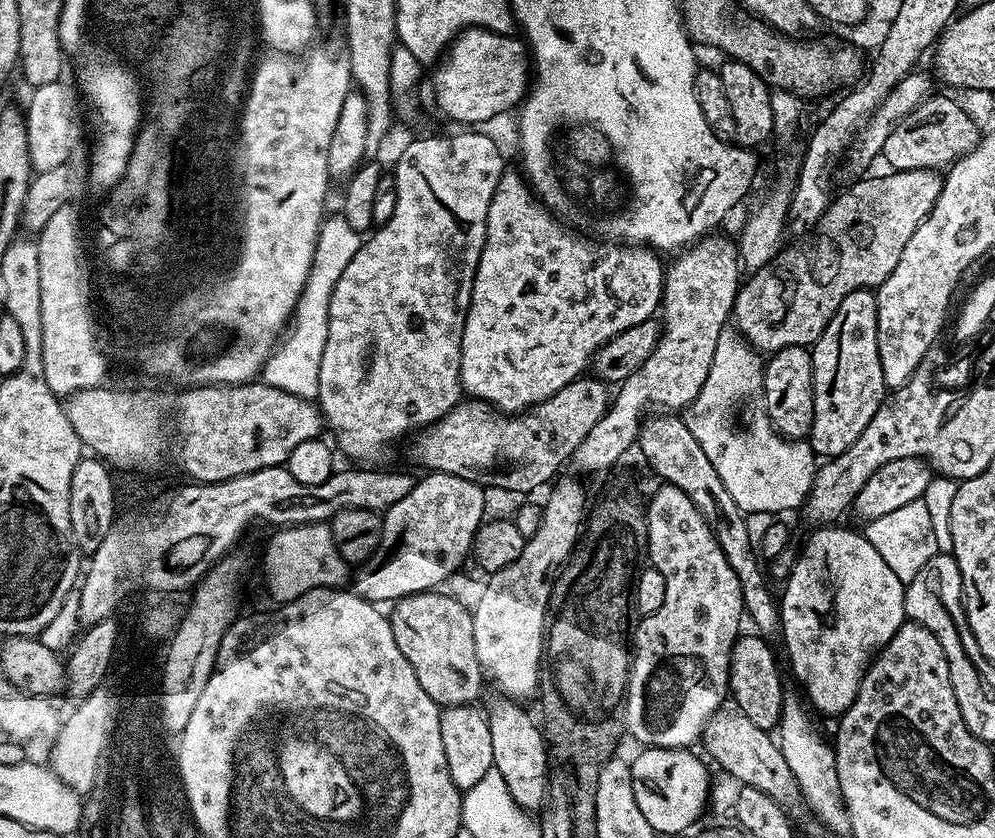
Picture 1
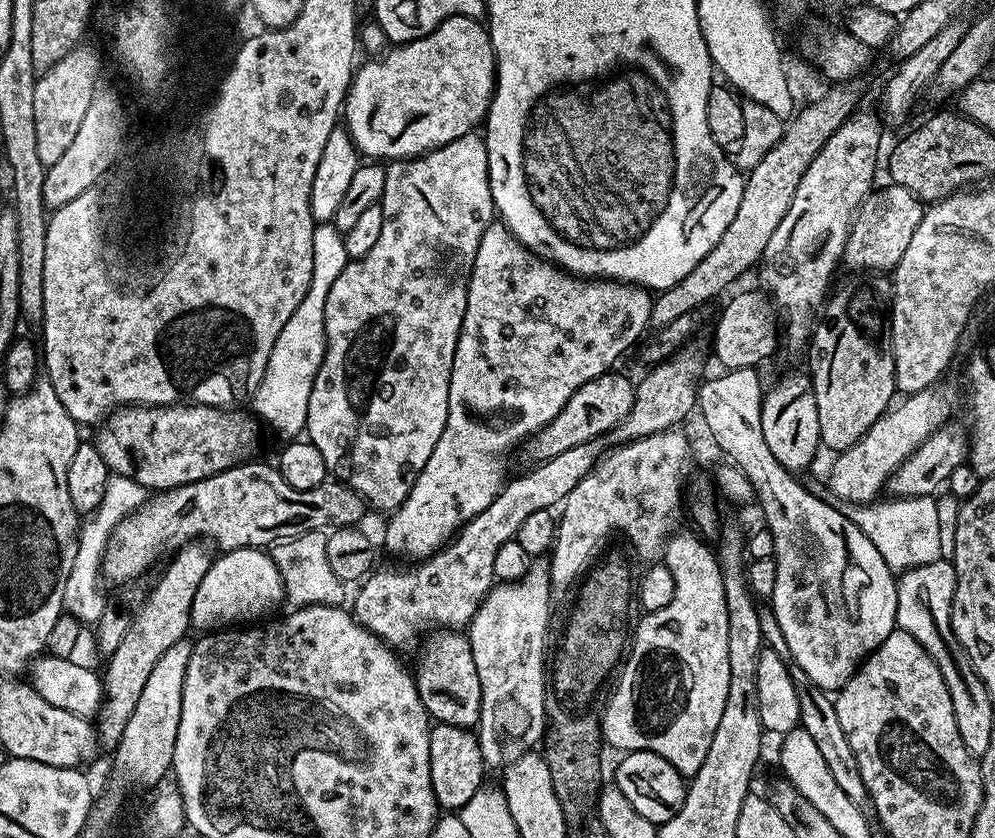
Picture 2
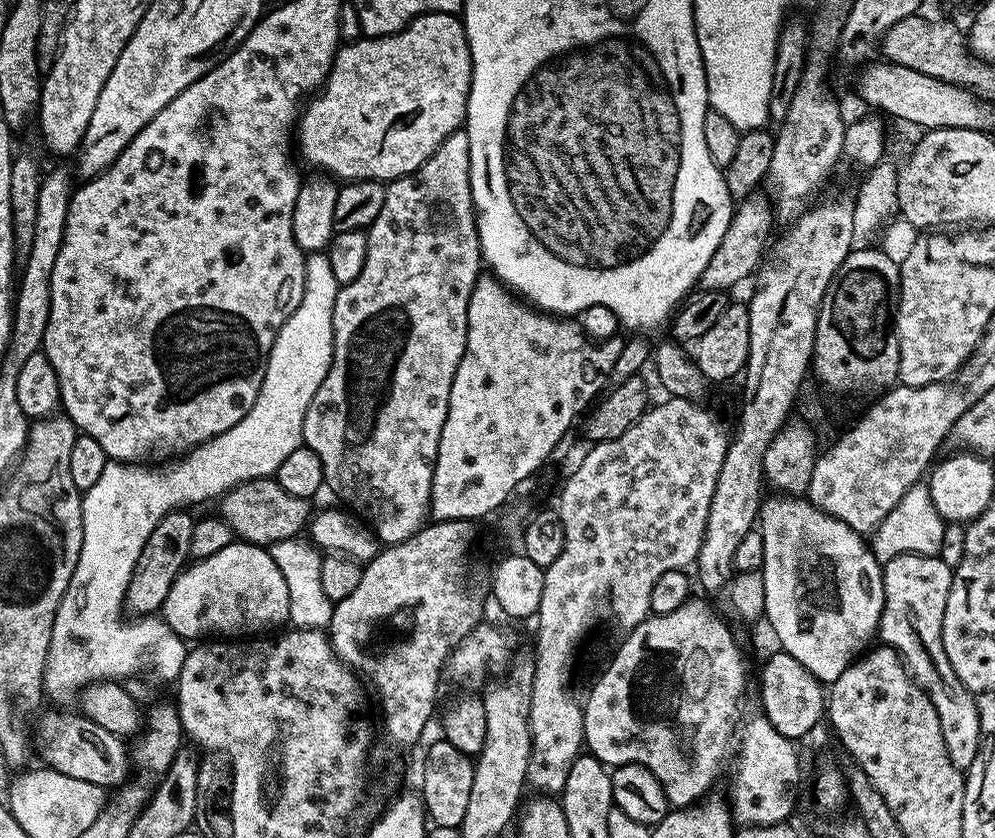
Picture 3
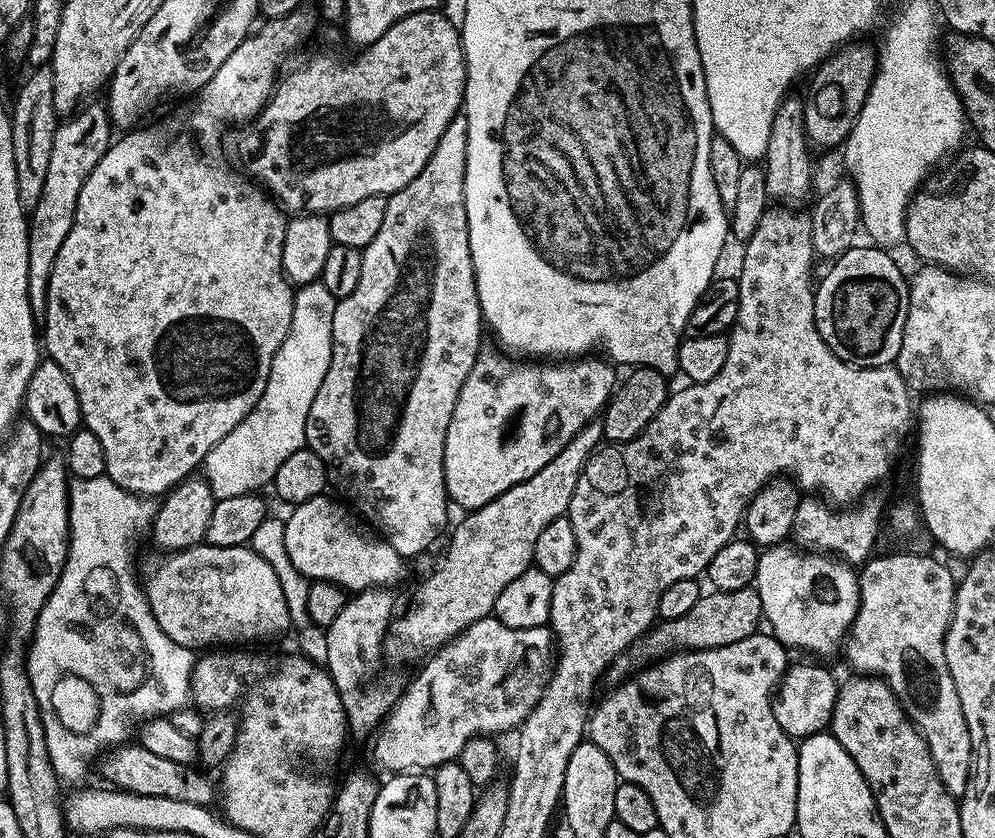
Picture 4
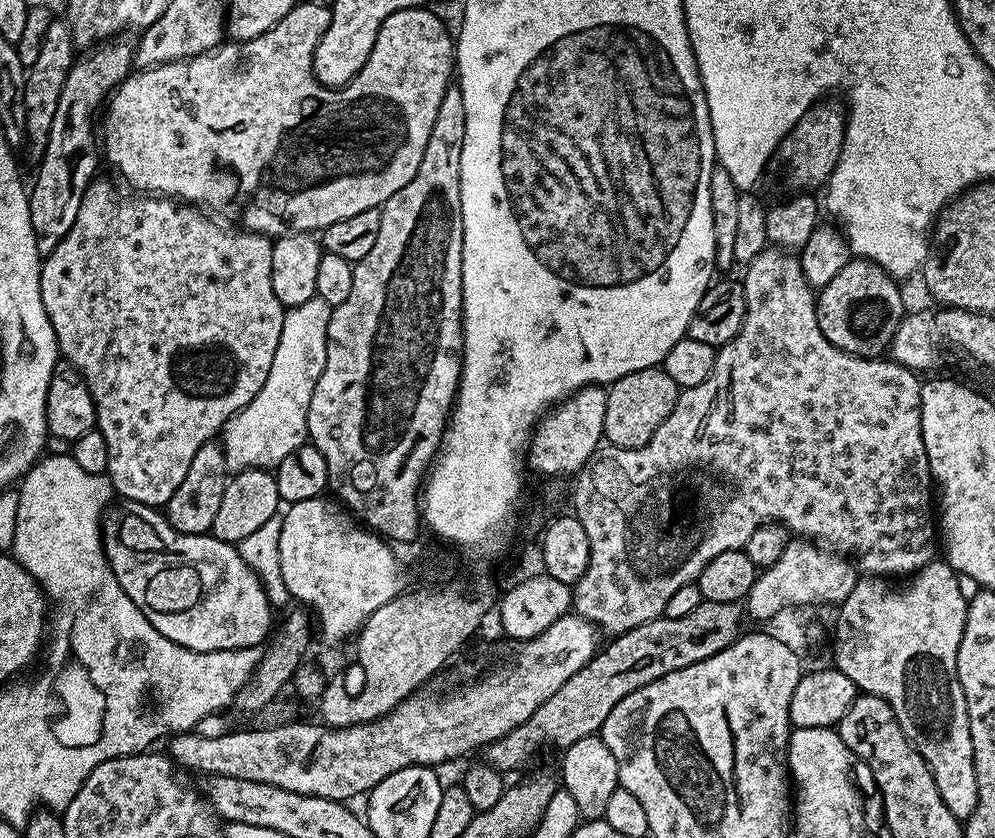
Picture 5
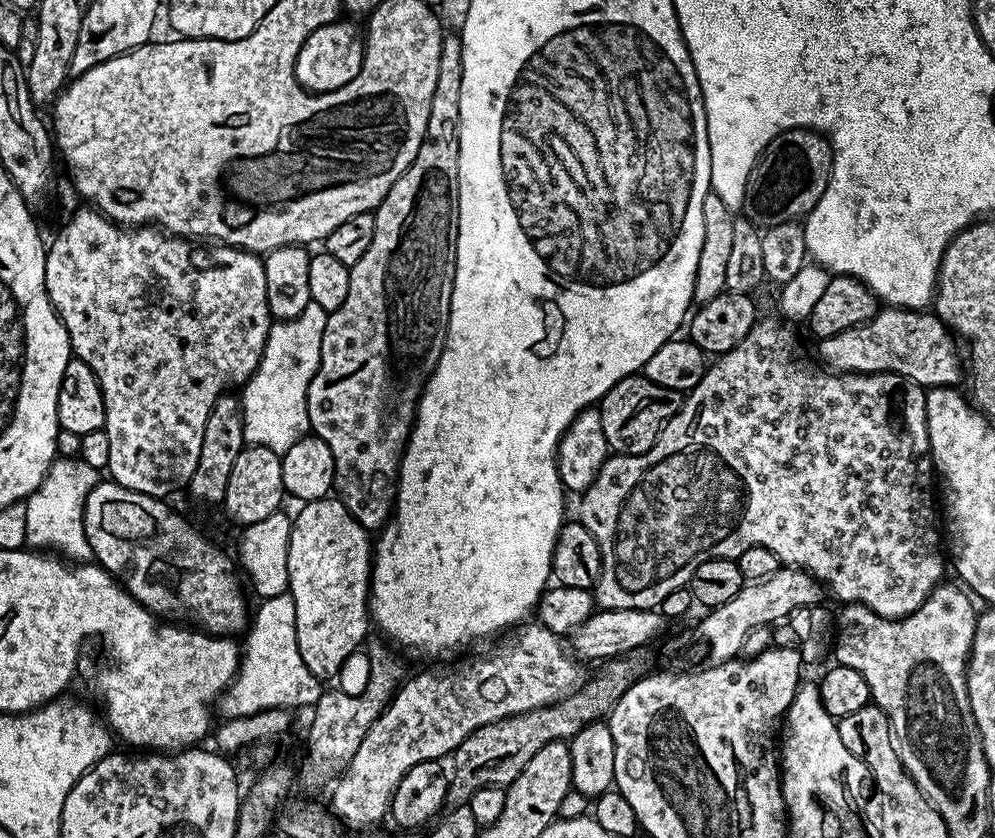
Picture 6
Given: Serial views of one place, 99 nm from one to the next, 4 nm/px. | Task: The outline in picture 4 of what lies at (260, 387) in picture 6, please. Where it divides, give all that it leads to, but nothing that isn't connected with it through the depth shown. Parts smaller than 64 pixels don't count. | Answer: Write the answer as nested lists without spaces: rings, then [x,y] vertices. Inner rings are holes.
[[[319,282],[301,284],[294,292],[294,314],[290,318],[290,330],[278,346],[278,354],[274,354],[274,362],[270,366],[270,378],[266,382],[266,390],[262,398],[258,398],[256,408],[206,454],[202,465],[203,479],[207,480],[210,490],[217,500],[232,498],[246,492],[259,493],[273,483],[278,474],[278,466],[290,458],[299,448],[306,444],[306,418],[310,414],[310,406],[314,397],[318,395],[318,386],[322,386],[322,378],[326,378],[326,370],[330,370],[332,357],[332,331],[334,330],[334,310],[337,298],[326,290],[326,286]]]

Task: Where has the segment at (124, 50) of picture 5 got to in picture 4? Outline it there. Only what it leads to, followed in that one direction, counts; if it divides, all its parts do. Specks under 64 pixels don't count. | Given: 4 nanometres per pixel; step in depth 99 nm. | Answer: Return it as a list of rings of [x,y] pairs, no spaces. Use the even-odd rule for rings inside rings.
[[[103,104],[83,105],[78,111],[61,121],[55,130],[53,149],[50,150],[49,171],[46,182],[42,186],[42,196],[38,198],[38,206],[30,209],[28,222],[28,297],[32,307],[32,315],[43,318],[48,305],[48,287],[50,286],[50,270],[54,270],[54,258],[58,258],[58,250],[62,250],[62,242],[66,242],[66,234],[70,234],[70,226],[74,226],[74,214],[78,206],[78,194],[82,194],[82,186],[91,170],[101,161],[103,154],[112,141],[112,123],[107,107]]]

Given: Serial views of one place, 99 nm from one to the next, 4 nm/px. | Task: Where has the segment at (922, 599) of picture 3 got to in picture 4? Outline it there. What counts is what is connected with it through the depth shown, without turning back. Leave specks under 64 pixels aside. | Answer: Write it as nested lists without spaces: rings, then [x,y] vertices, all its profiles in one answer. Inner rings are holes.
[[[884,556],[880,564],[876,558],[868,560],[866,564],[859,569],[860,577],[860,605],[858,614],[854,618],[852,627],[848,630],[846,637],[846,652],[848,648],[848,660],[853,664],[857,673],[865,676],[878,676],[883,678],[890,686],[892,693],[898,698],[898,702],[903,706],[905,714],[909,720],[915,724],[917,730],[922,734],[930,754],[934,758],[934,766],[938,778],[942,778],[942,786],[952,796],[957,798],[963,796],[968,788],[968,780],[972,777],[972,743],[970,742],[970,730],[966,726],[966,718],[962,714],[962,702],[958,702],[958,690],[954,690],[954,678],[950,678],[950,670],[946,666],[946,654],[944,653],[944,631],[948,629],[948,623],[952,621],[952,611],[956,605],[956,584],[950,578],[950,571],[943,559],[935,560],[932,556]]]

